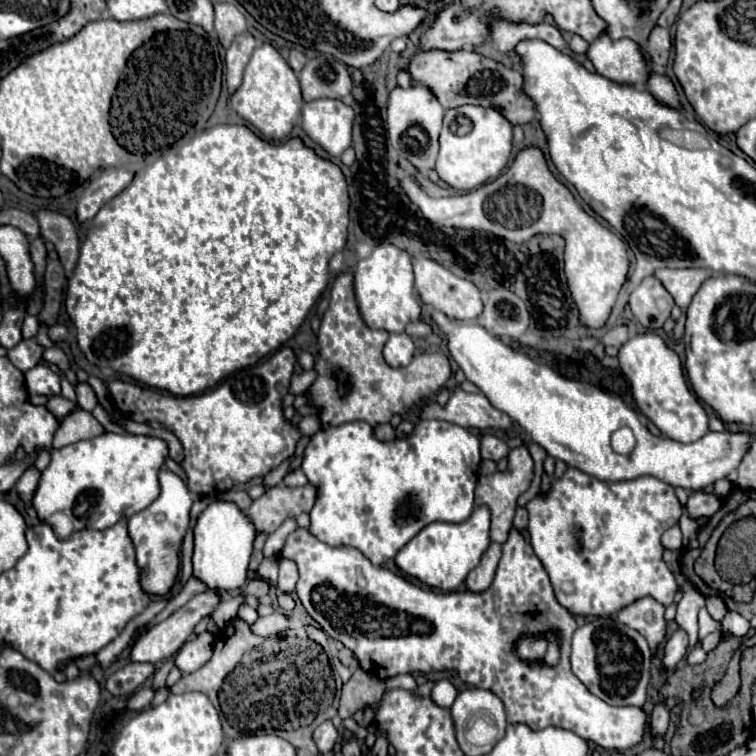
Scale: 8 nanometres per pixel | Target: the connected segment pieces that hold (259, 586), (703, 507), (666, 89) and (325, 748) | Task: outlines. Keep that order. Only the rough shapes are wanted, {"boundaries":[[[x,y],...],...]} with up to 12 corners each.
{"boundaries":[[[261,577],[249,581],[247,595],[269,595],[269,583]],[[693,491],[687,501],[691,517],[711,517],[721,501],[709,491]],[[649,73],[645,89],[671,109],[679,109],[679,95],[671,79]],[[331,721],[315,729],[317,749],[331,753],[339,741],[339,733]]]}

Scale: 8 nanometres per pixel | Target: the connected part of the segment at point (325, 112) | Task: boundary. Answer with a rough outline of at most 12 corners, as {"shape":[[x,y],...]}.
{"shape":[[339,99],[303,105],[303,129],[329,155],[353,141],[355,111]]}

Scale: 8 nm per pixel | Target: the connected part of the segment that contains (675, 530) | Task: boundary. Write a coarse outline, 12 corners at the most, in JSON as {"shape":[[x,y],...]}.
{"shape":[[671,527],[663,535],[665,549],[681,549],[681,529]]}

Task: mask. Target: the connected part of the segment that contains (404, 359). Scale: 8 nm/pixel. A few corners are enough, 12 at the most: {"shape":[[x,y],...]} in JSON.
{"shape":[[389,335],[385,361],[395,369],[409,365],[415,353],[411,337]]}

